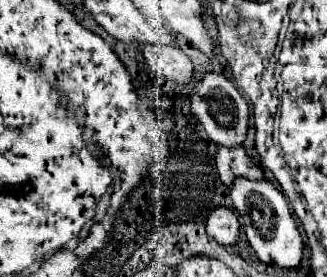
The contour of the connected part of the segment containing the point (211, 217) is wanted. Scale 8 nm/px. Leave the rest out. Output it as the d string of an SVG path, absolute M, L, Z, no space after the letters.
M214 207L206 219L206 233L222 245L232 245L238 239L240 221L228 207Z

